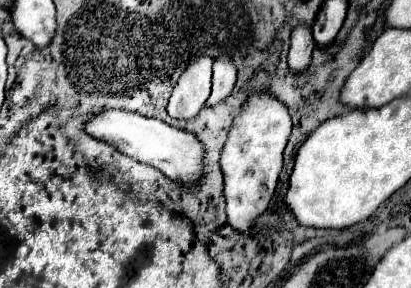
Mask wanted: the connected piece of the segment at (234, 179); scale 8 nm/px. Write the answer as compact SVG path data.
M255 94L245 102L235 128L231 128L227 144L221 154L221 170L225 176L227 220L247 236L253 236L255 220L267 210L275 194L279 172L283 168L283 150L291 134L291 118L287 108L269 94Z

